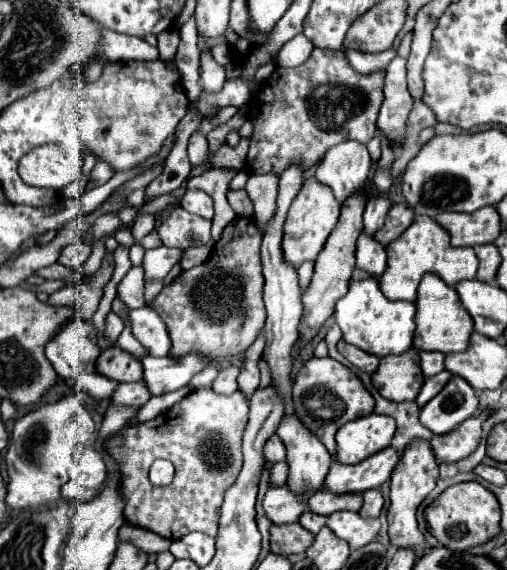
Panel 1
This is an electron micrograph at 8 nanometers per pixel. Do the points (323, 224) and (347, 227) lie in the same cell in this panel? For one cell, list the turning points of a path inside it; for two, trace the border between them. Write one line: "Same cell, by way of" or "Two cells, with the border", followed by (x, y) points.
Two cells, with the border (314, 262), (316, 262), (329, 235), (339, 222), (342, 204)

